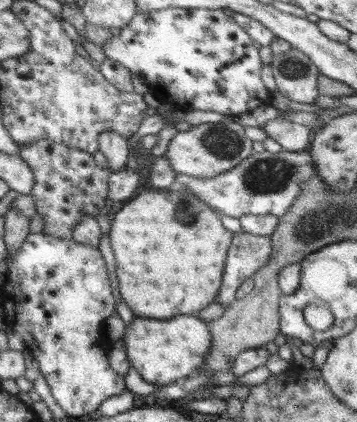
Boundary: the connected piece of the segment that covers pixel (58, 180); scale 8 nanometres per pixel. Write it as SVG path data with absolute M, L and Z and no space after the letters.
M47 139L19 145L17 154L34 174L31 195L38 215L44 220L42 234L71 237L72 228L85 215L97 215L106 205L108 177L112 171L96 165L93 155L78 148L64 146Z

